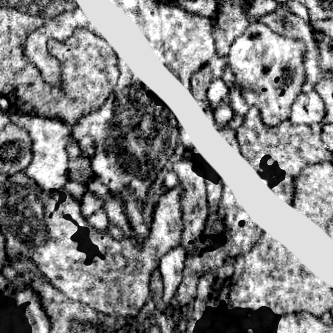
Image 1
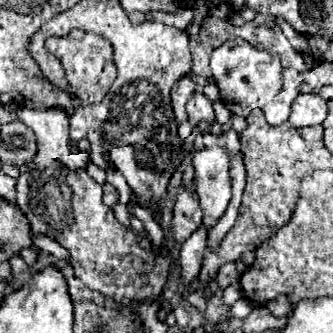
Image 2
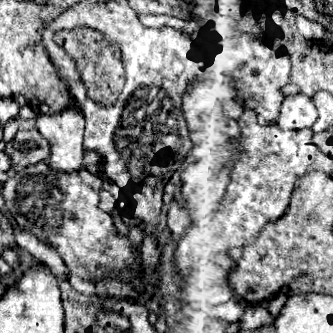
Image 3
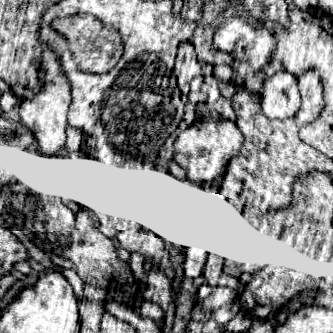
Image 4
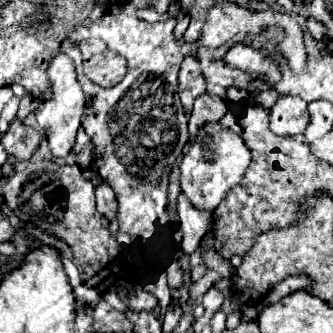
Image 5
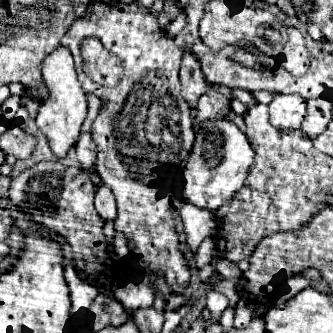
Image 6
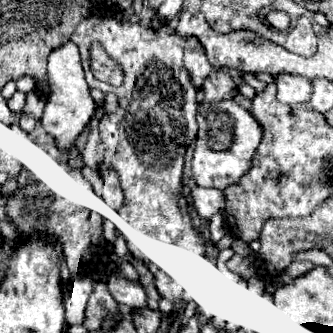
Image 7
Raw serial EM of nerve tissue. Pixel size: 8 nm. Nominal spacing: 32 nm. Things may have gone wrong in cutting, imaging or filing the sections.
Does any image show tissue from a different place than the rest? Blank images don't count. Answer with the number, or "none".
none

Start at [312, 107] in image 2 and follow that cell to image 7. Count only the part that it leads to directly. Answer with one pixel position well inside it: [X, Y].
[294, 90]

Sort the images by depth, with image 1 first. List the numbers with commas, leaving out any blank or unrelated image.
1, 2, 3, 4, 5, 6, 7

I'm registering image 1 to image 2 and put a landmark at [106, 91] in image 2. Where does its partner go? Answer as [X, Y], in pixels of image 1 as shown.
[109, 93]

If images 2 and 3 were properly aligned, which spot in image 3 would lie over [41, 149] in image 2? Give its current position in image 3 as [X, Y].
[55, 153]

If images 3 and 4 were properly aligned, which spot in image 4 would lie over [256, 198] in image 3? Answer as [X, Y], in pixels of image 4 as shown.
[256, 184]

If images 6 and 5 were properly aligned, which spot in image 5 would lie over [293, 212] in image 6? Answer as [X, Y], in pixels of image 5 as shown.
[290, 212]

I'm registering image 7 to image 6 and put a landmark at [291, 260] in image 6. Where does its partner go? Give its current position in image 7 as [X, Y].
[297, 243]

